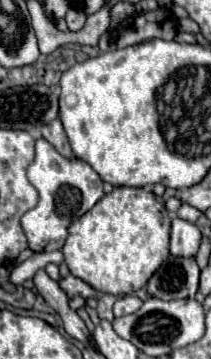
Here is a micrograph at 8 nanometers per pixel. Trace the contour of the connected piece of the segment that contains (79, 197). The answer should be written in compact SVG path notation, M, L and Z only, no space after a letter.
M44 138L36 140L36 156L34 162L28 166L28 180L38 190L40 196L36 208L28 210L22 216L22 228L28 238L28 246L34 252L60 250L68 236L68 226L76 218L86 214L104 196L100 176L86 162L76 158L66 160Z

